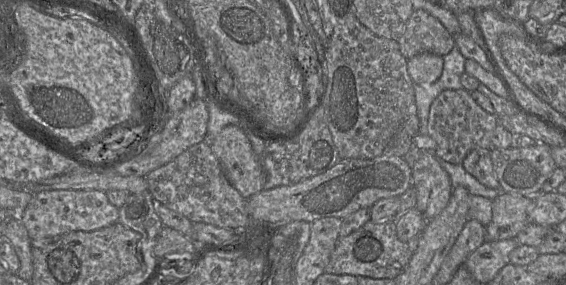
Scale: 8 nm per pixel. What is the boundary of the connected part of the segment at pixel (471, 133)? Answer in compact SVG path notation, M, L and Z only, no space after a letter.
M465 89L444 90L432 102L428 118L429 135L436 142L435 155L448 163L462 165L466 155L473 149L491 150L493 132L499 124L495 114L488 114Z

